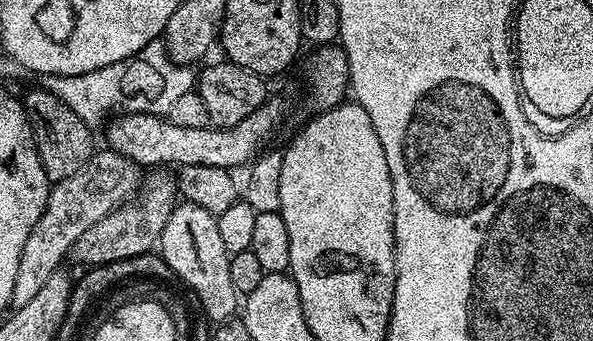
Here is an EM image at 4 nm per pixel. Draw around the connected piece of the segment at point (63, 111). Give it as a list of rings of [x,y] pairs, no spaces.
[[[33,87],[28,94],[23,94],[24,110],[28,116],[28,122],[34,135],[34,143],[38,155],[42,159],[42,167],[46,171],[49,182],[55,183],[66,179],[70,175],[78,172],[92,156],[94,146],[92,146],[93,130],[58,95],[39,87]]]

